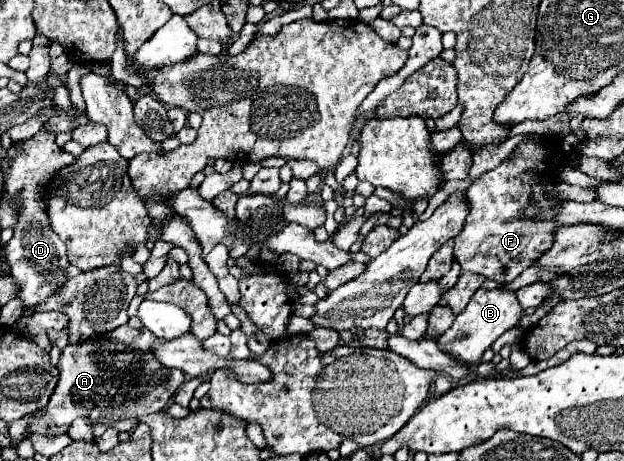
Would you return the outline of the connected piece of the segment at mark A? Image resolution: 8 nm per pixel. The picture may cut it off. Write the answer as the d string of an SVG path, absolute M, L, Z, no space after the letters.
M120 326L108 336L92 338L80 346L66 346L58 362L58 384L44 414L50 432L64 434L80 416L118 422L164 410L186 378L182 370L166 368L152 358L148 346L154 338L156 336L146 328L134 330L130 326Z

